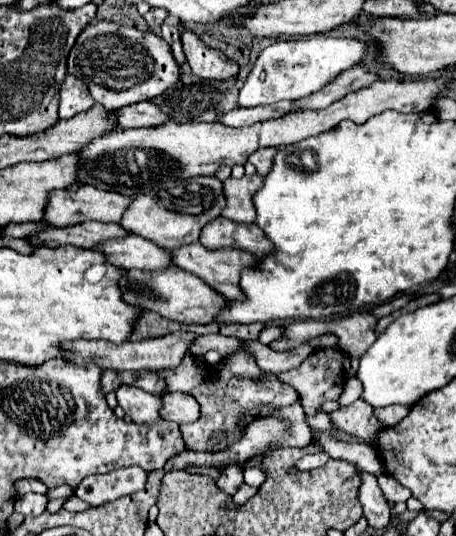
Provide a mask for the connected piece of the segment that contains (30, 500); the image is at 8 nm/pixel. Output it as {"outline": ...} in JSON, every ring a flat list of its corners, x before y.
{"outline":[[24,494,16,500,16,512,24,514,24,516,38,516,46,510,46,496,42,494]]}

